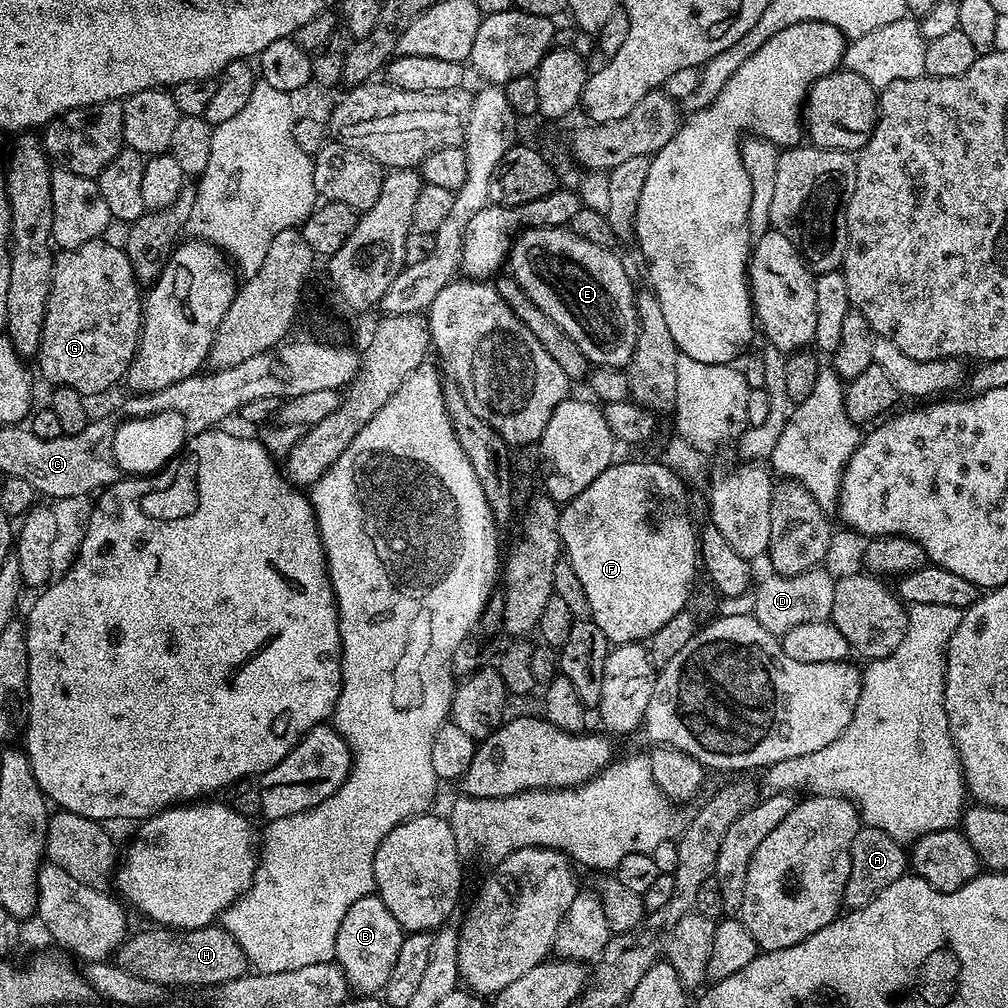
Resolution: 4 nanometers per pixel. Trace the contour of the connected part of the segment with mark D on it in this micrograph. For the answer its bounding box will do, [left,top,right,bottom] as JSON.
[752,566,837,637]

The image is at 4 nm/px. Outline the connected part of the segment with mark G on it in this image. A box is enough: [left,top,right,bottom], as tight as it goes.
[38,240,142,398]

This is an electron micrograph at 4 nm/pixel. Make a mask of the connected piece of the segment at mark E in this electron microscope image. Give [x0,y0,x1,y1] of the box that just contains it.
[510,227,640,370]

